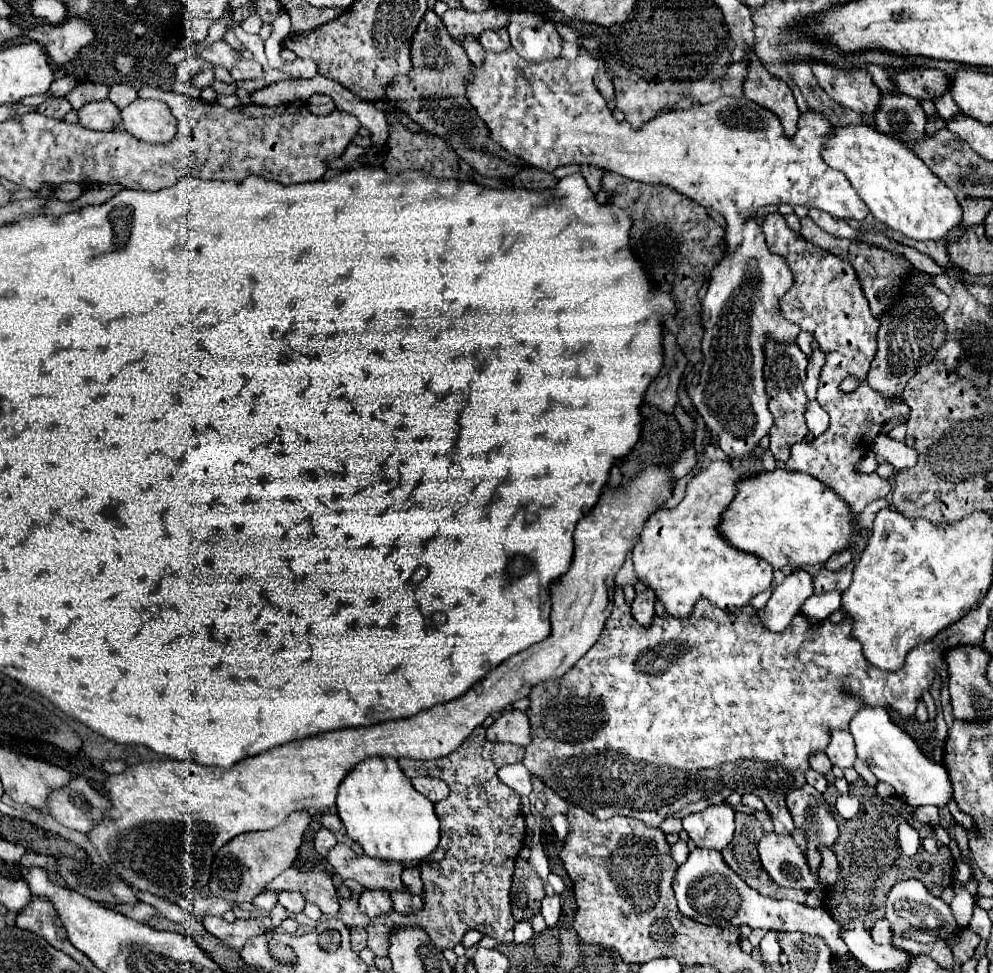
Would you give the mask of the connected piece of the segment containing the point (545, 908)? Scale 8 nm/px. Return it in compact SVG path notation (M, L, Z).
M558 895L544 897L544 899L542 899L542 909L540 909L540 913L544 915L548 927L554 927L554 925L558 923L560 911L562 911L562 907L560 907L560 897L558 897Z

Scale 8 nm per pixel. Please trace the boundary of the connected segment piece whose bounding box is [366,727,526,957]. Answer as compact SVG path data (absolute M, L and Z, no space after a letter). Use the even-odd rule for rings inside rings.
M478 727L456 751L442 759L398 761L404 773L428 773L448 783L450 795L442 803L434 805L442 823L440 845L446 849L446 857L440 863L430 863L426 871L420 871L426 889L426 905L422 911L416 911L414 915L400 915L392 911L368 925L368 947L376 953L376 957L386 955L390 935L398 925L424 927L430 941L440 951L454 949L470 929L498 939L514 927L516 921L510 913L510 885L516 855L526 839L526 821L520 811L520 795L504 785L496 771L504 765L522 761L522 757L522 747L500 741L492 743L486 739L484 727Z

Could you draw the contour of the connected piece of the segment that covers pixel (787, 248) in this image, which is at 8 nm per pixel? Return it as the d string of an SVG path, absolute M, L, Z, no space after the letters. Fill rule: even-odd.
M780 213L768 215L762 223L762 231L766 235L770 253L786 259L794 275L792 287L782 295L780 301L782 317L790 323L796 323L802 331L810 331L818 347L822 347L820 351L824 351L826 355L826 363L820 371L816 401L830 415L830 425L826 433L810 441L804 439L800 443L794 443L790 459L786 461L786 469L816 477L832 491L836 491L836 495L848 503L848 509L858 515L874 499L886 497L891 486L878 473L858 473L856 463L864 457L864 451L872 447L872 441L882 431L884 423L892 417L908 419L910 407L900 397L882 397L882 393L874 391L866 381L870 363L876 355L878 319L870 313L870 307L866 303L866 297L862 295L862 287L850 263L796 235L786 225ZM846 377L858 379L858 387L850 393L844 393L840 389Z

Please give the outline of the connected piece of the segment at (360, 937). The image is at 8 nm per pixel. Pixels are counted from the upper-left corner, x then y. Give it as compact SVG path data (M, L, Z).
M358 927L358 929L350 929L350 933L352 933L352 947L356 953L360 953L366 947L366 931Z

